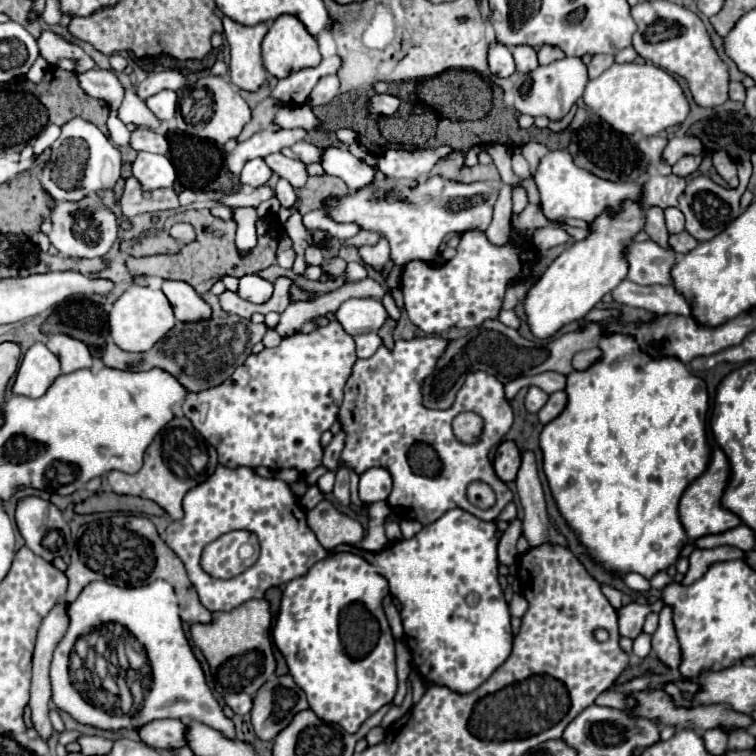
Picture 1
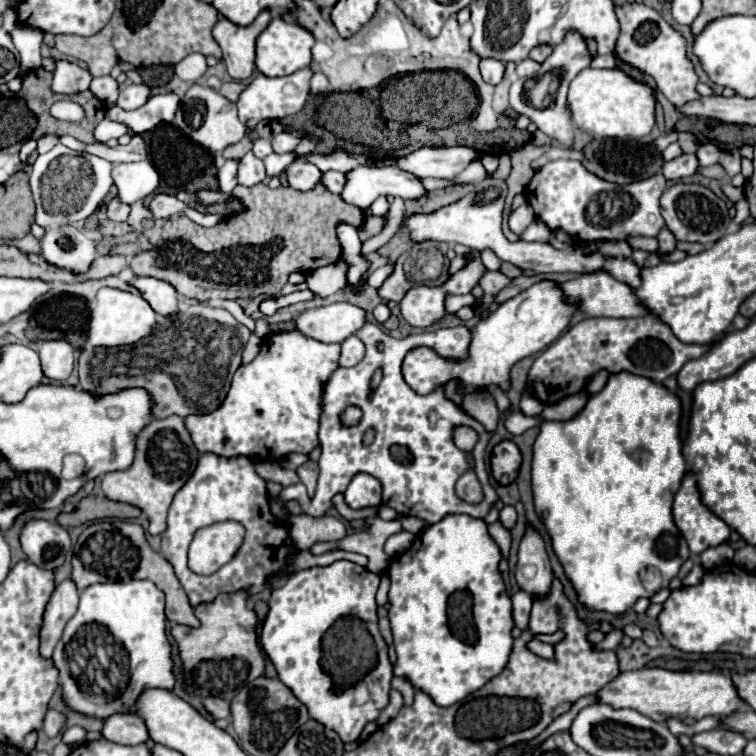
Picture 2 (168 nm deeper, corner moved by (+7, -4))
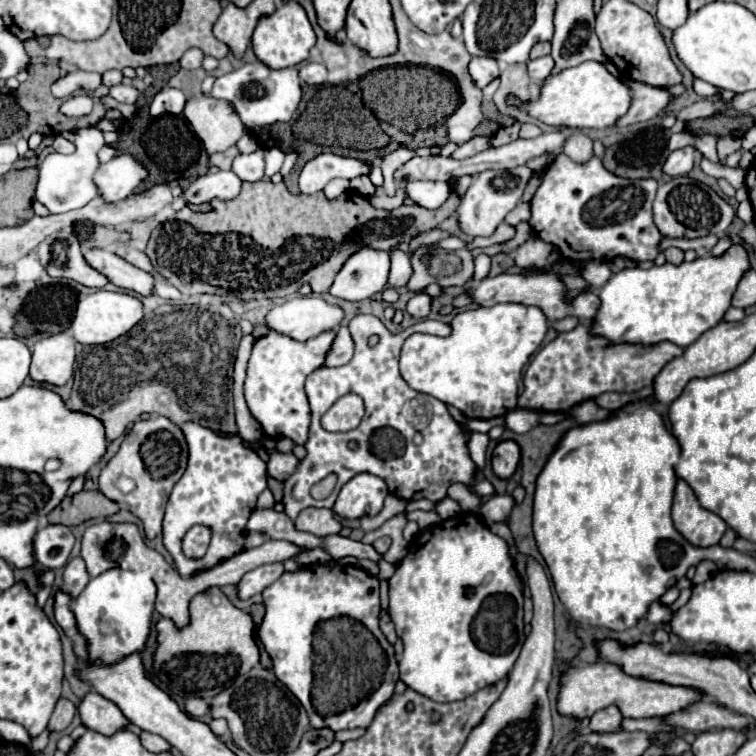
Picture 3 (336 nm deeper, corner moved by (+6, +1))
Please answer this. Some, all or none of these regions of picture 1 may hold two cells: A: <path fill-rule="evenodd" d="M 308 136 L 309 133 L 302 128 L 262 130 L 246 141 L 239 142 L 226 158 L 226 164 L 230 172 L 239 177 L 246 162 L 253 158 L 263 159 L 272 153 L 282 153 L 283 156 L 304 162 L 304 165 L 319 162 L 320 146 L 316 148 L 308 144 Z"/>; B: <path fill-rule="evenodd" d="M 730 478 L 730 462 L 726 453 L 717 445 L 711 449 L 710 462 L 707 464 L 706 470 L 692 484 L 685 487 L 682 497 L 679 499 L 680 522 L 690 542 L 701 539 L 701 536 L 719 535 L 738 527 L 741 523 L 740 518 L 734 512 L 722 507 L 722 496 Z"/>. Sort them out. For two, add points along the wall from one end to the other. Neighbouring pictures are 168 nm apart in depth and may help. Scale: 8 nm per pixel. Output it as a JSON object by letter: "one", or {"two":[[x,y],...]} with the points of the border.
{"A":{"two":[[307,139],[286,146],[281,152]]},"B":"one"}

